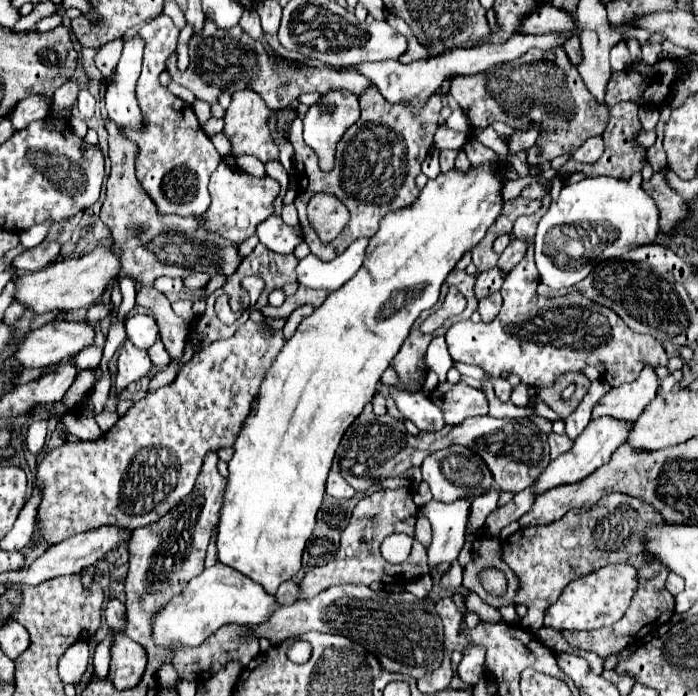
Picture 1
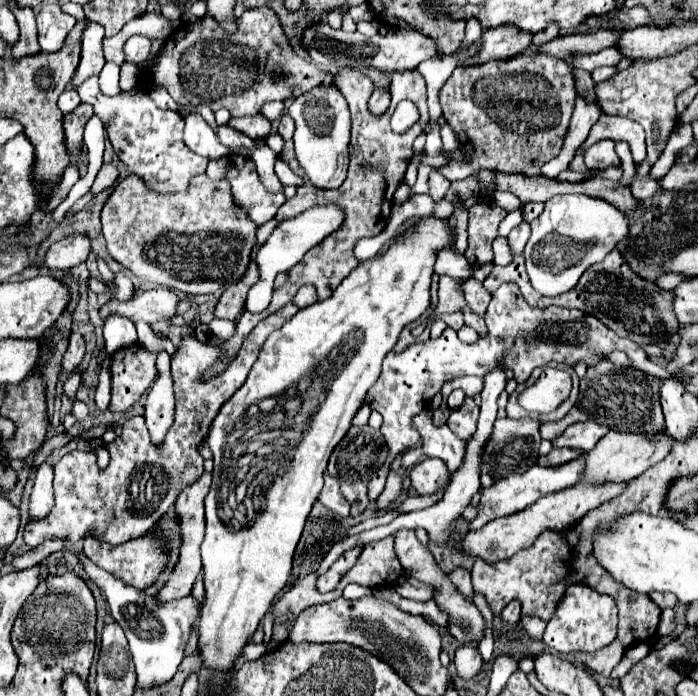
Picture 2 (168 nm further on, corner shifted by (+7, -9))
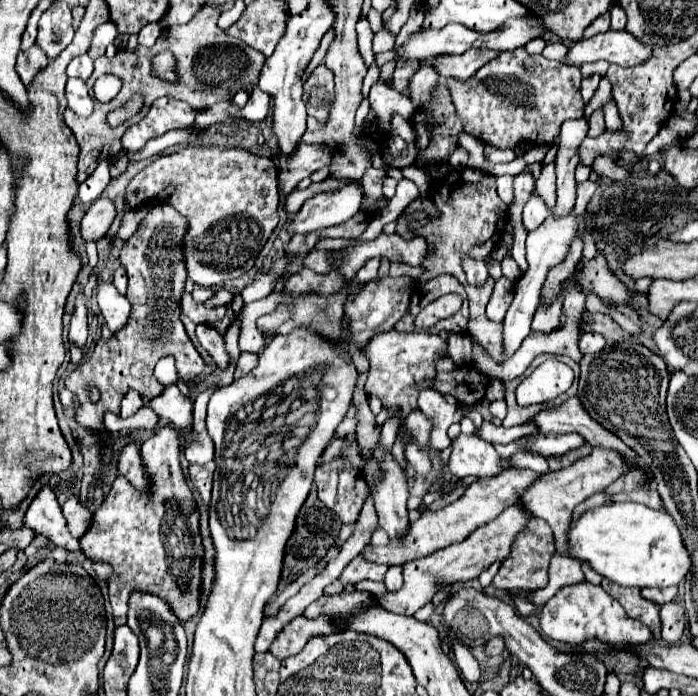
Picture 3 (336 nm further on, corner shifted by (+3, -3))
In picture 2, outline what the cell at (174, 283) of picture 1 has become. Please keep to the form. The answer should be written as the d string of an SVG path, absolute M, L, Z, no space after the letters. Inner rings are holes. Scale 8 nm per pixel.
M116 274L116 278L114 278L114 288L116 288L116 290L114 290L112 298L116 298L116 300L124 302L134 296L134 285L124 274Z

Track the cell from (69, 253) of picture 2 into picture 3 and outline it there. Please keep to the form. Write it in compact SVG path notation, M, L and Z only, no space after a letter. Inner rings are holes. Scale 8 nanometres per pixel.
M98 198L80 222L80 236L84 242L98 242L116 218L116 208L108 198Z

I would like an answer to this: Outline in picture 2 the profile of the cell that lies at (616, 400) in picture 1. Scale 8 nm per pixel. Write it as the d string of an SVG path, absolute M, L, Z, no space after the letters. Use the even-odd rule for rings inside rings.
M592 420L582 424L568 426L560 436L552 438L554 448L578 448L582 452L590 452L594 444L608 432L606 426L600 426Z

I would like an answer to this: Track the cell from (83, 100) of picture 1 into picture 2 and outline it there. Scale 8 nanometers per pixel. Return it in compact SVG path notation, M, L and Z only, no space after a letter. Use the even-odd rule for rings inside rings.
M66 86L66 90L58 98L58 108L62 110L62 114L70 114L78 104L80 104L78 92L72 86Z

